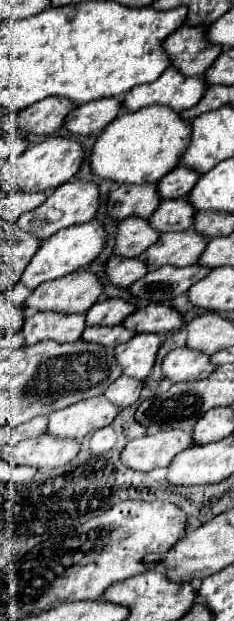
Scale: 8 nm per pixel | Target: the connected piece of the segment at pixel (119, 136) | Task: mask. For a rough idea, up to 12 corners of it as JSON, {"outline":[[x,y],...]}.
{"outline":[[166,106],[118,114],[90,152],[114,184],[156,184],[190,126]]}

